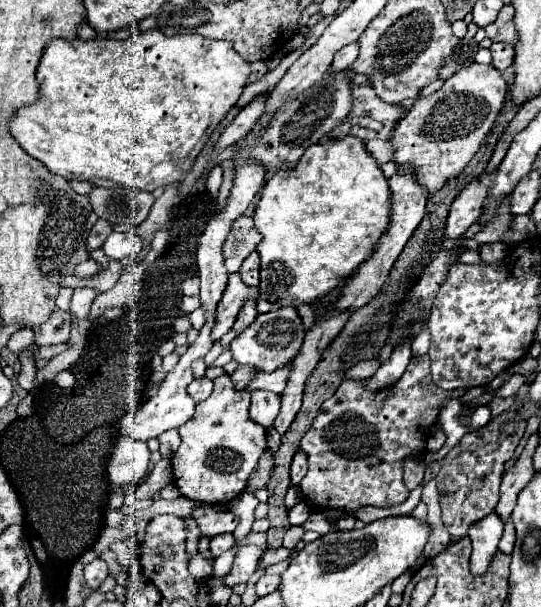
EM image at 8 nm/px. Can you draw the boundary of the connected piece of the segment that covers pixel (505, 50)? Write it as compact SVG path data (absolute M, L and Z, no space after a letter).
M492 44L490 46L490 52L492 52L492 66L500 72L504 72L508 66L512 66L514 62L514 46L510 44Z

